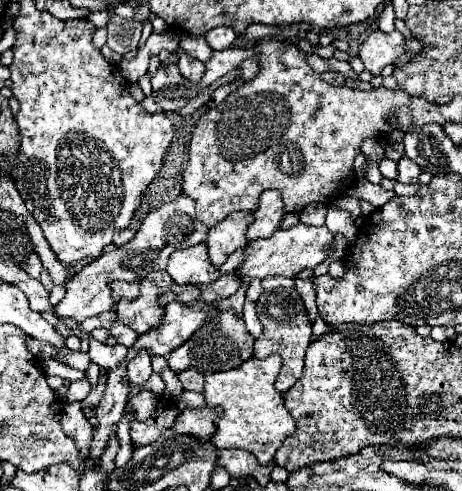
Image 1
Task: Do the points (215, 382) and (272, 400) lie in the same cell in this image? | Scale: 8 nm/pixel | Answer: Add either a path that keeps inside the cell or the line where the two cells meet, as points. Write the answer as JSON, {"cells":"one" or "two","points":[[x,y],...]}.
{"cells":"one","points":[[248,403]]}

